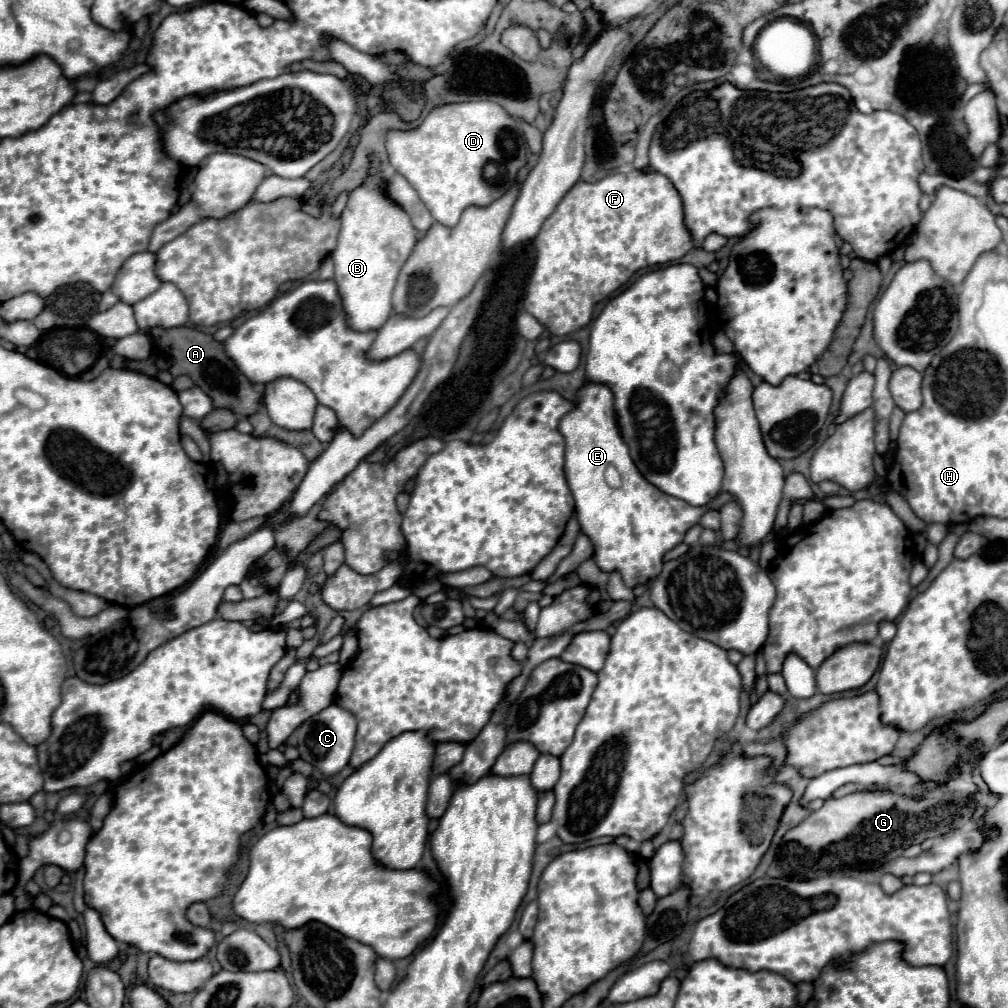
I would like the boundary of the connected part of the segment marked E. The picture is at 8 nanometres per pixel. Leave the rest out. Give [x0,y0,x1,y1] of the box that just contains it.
[558,384,704,588]

